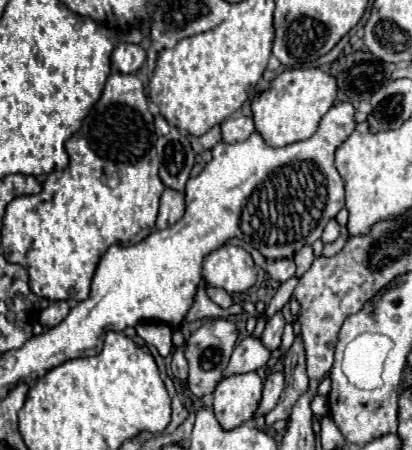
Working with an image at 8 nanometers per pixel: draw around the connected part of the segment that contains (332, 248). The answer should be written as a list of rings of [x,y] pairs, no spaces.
[[[344,225],[341,227],[340,236],[334,243],[324,244],[322,256],[331,257],[332,255],[335,255],[336,253],[340,252],[348,238],[348,229],[347,226]]]

